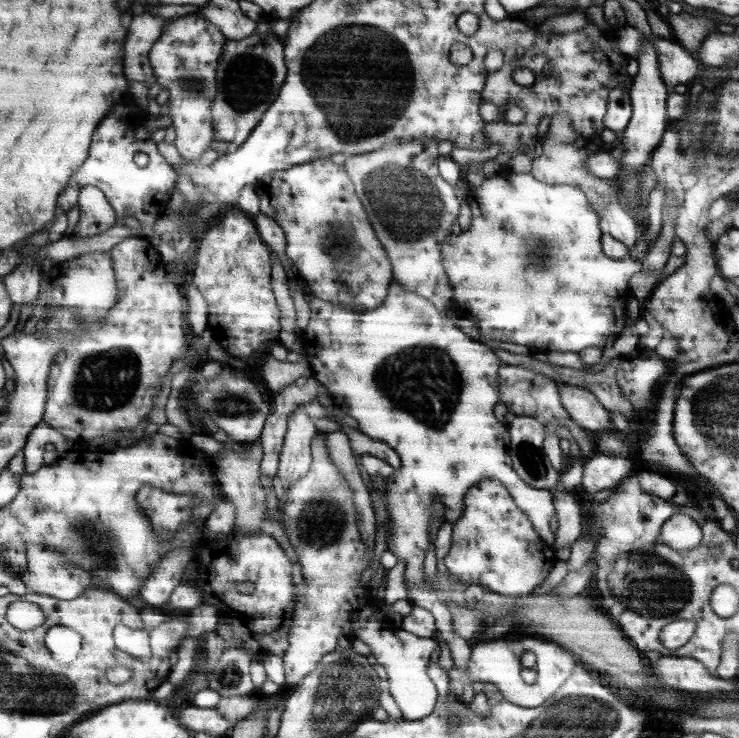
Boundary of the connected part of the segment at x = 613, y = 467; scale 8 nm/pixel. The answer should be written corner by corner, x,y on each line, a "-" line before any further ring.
596,456
588,458
583,468
584,476
581,476
582,488
590,494
602,492
607,488
616,486
622,478
626,478
632,472
632,462
626,458
614,458
614,456

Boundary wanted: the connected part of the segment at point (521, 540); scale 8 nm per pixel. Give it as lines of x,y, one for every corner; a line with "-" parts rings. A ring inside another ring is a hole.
482,480
478,486
482,490
474,487
471,489
474,492
466,494
465,512
453,526
453,546
444,558
448,573
464,583
485,586
504,597
528,596
546,580
559,561
557,552
552,545
541,540
533,522
498,480

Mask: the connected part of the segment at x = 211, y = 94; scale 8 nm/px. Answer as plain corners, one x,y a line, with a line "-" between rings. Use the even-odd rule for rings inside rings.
200,14
168,19
162,37
151,48
151,63
156,82
168,90
169,113
176,130
176,145
182,158
198,162
214,141
213,102
218,94
217,69
225,52
227,39
218,26

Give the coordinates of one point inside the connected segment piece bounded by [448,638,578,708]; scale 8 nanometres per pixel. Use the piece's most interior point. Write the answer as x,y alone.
496,662

